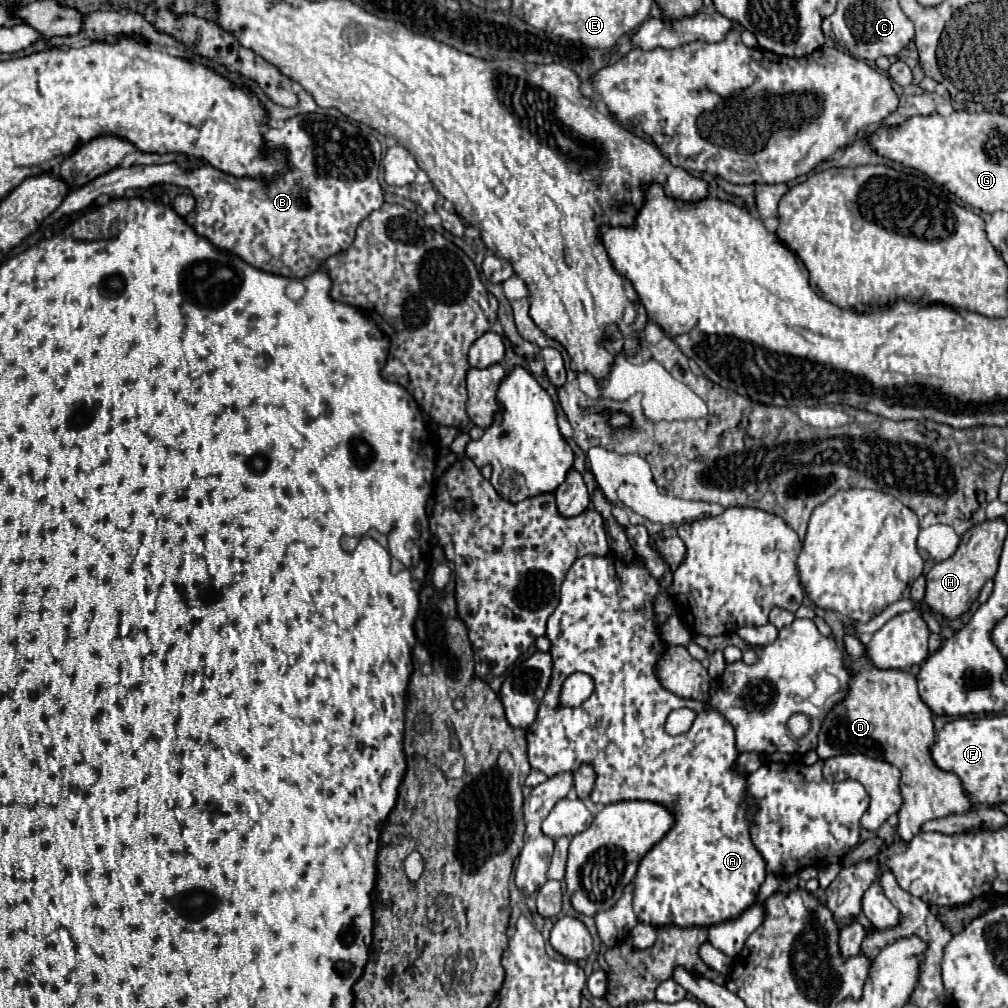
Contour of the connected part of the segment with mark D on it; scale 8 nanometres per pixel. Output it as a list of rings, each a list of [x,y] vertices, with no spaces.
[[[847,632],[843,636],[847,670],[851,672],[847,696],[827,712],[819,730],[819,758],[827,760],[839,754],[865,754],[871,758],[885,760],[901,770],[901,794],[903,806],[899,810],[897,834],[901,840],[911,840],[921,824],[937,816],[963,814],[971,808],[969,798],[963,792],[961,780],[943,772],[931,760],[931,744],[935,742],[935,728],[931,720],[931,710],[921,700],[915,676],[907,670],[897,668],[877,668],[867,656],[865,644]]]

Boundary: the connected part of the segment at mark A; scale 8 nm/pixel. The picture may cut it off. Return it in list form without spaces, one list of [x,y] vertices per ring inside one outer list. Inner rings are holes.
[[[609,554],[609,556],[583,556],[579,560],[573,562],[571,570],[567,572],[563,584],[561,584],[561,596],[559,596],[559,606],[555,608],[555,612],[551,614],[549,622],[547,622],[547,636],[551,640],[551,656],[553,656],[553,678],[551,678],[551,684],[541,700],[541,706],[539,706],[539,714],[537,714],[537,720],[533,722],[533,726],[527,728],[527,744],[529,744],[529,764],[541,772],[545,772],[547,776],[557,776],[561,772],[567,772],[567,770],[577,770],[579,764],[593,764],[595,772],[597,772],[597,782],[595,782],[595,792],[591,792],[591,800],[595,804],[611,804],[611,802],[619,802],[619,800],[653,800],[657,798],[657,802],[665,804],[673,814],[675,814],[675,826],[667,832],[667,836],[655,844],[647,854],[645,858],[641,860],[639,864],[639,870],[637,870],[637,876],[633,880],[635,884],[635,898],[633,898],[633,910],[637,914],[637,918],[645,924],[651,924],[651,926],[665,926],[665,924],[675,924],[675,926],[681,926],[681,928],[689,928],[689,926],[713,926],[713,924],[719,924],[719,922],[725,922],[725,920],[735,920],[739,914],[743,914],[749,906],[755,904],[757,900],[757,894],[759,894],[759,886],[763,884],[765,880],[765,860],[763,856],[759,854],[759,850],[753,846],[751,842],[751,834],[749,834],[749,816],[751,816],[751,810],[747,810],[747,792],[745,792],[745,776],[733,772],[733,764],[737,760],[737,748],[735,748],[735,732],[731,728],[731,724],[727,724],[727,720],[723,718],[721,712],[717,710],[709,710],[703,702],[695,702],[695,700],[685,700],[685,698],[679,698],[671,692],[667,692],[657,676],[655,676],[655,664],[659,660],[659,656],[665,652],[667,644],[661,642],[659,638],[659,632],[657,632],[657,624],[655,624],[655,616],[653,616],[653,600],[655,596],[659,594],[659,582],[653,580],[643,564],[641,558],[637,558],[635,562],[631,564],[625,564],[621,558],[617,558],[615,554]],[[573,672],[585,672],[589,676],[593,676],[595,680],[595,690],[593,694],[579,706],[579,708],[557,708],[559,706],[559,692],[561,692],[561,686],[565,682],[565,678]],[[675,708],[691,708],[697,712],[697,718],[693,722],[693,726],[689,728],[689,732],[685,734],[679,734],[679,736],[669,736],[663,728],[667,716],[671,710]]]

